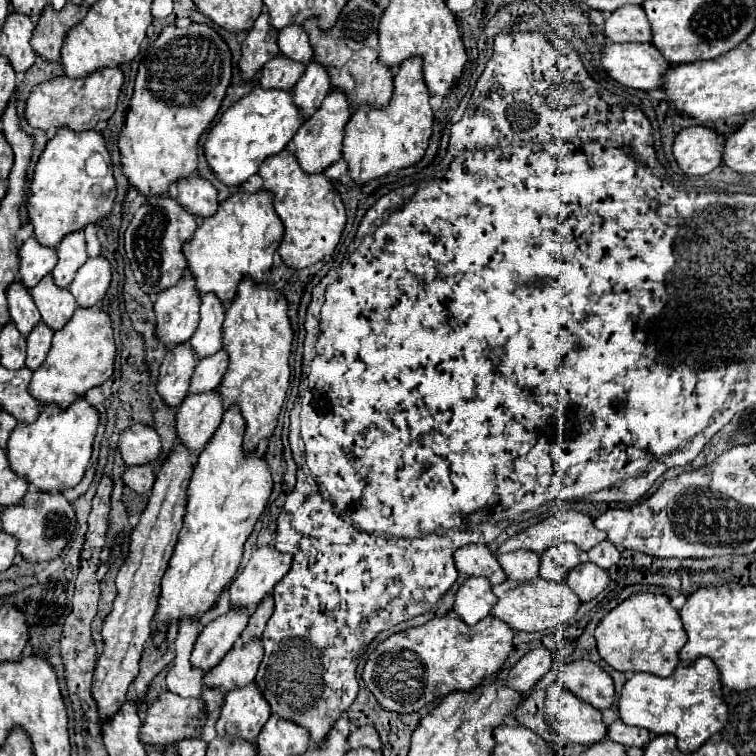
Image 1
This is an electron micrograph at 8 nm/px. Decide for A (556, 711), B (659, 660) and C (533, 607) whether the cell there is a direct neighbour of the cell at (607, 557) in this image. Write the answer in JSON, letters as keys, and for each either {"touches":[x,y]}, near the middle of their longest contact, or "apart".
{"A":"apart","B":"apart","C":"apart"}

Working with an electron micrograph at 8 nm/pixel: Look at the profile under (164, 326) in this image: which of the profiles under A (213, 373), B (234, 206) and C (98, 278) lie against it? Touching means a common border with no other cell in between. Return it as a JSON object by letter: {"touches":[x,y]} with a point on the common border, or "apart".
{"A":"apart","B":{"touches":[194,282]},"C":"apart"}

